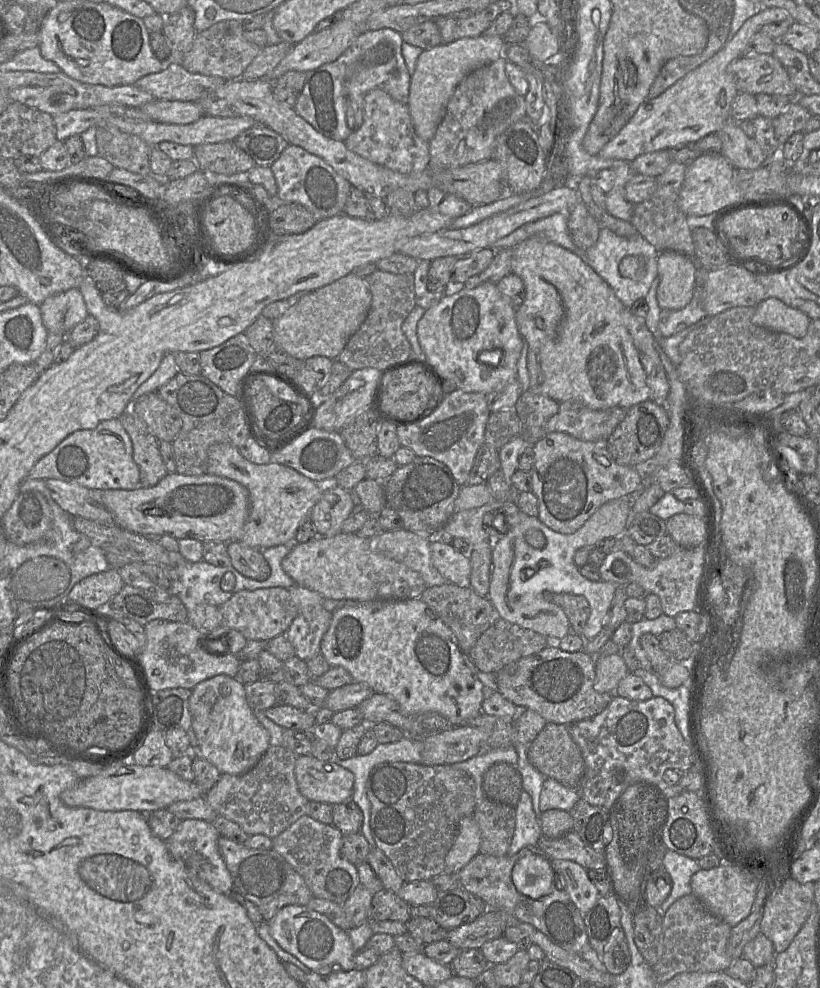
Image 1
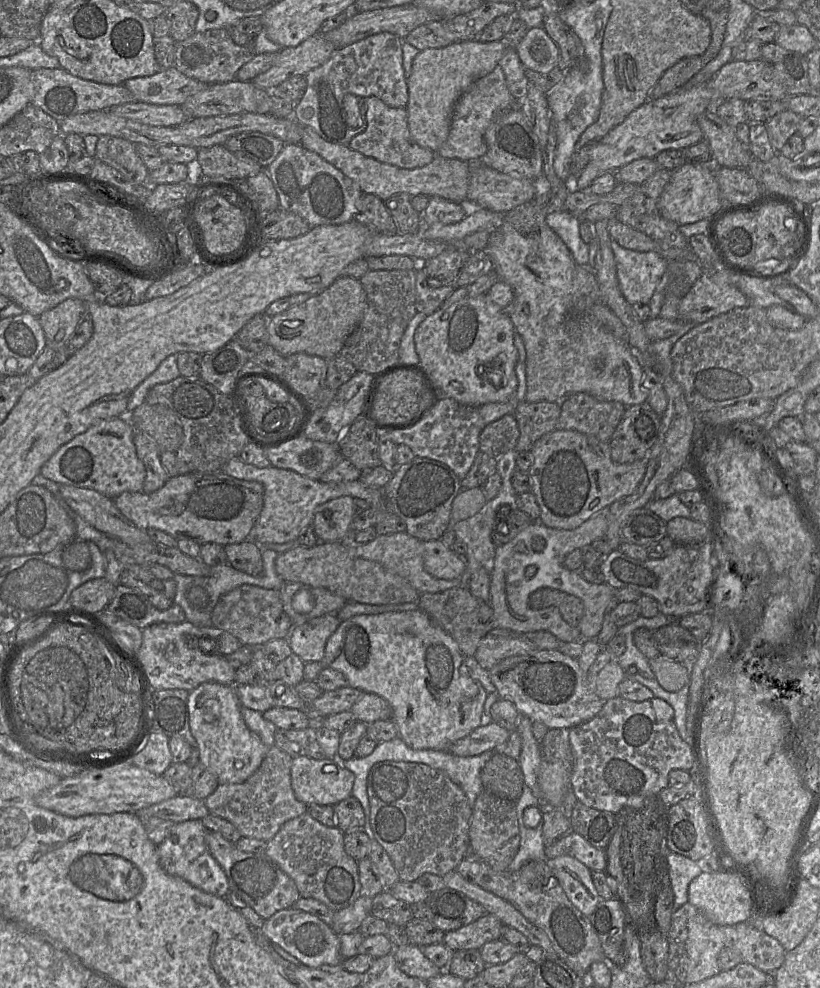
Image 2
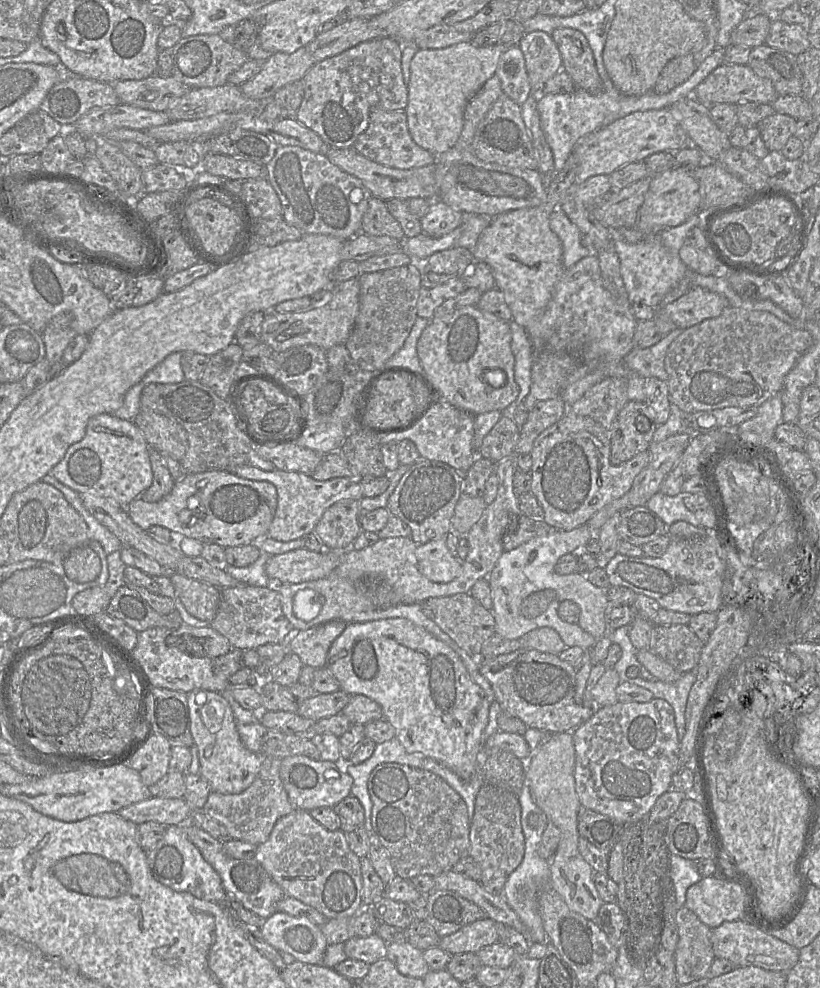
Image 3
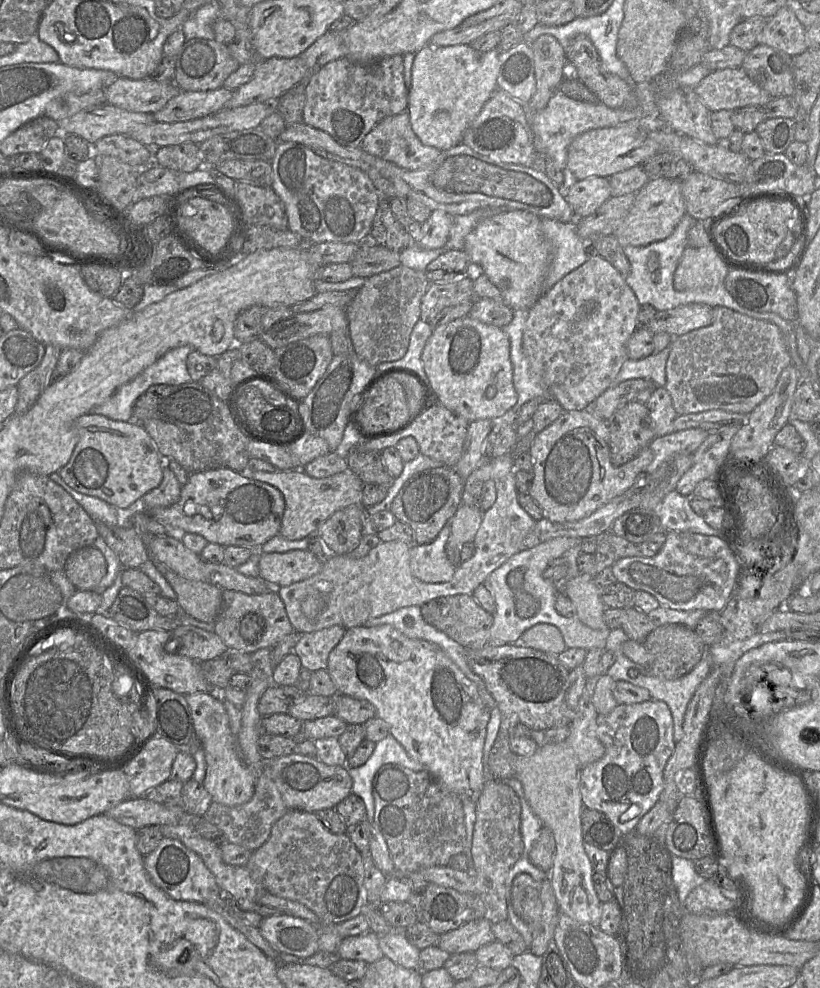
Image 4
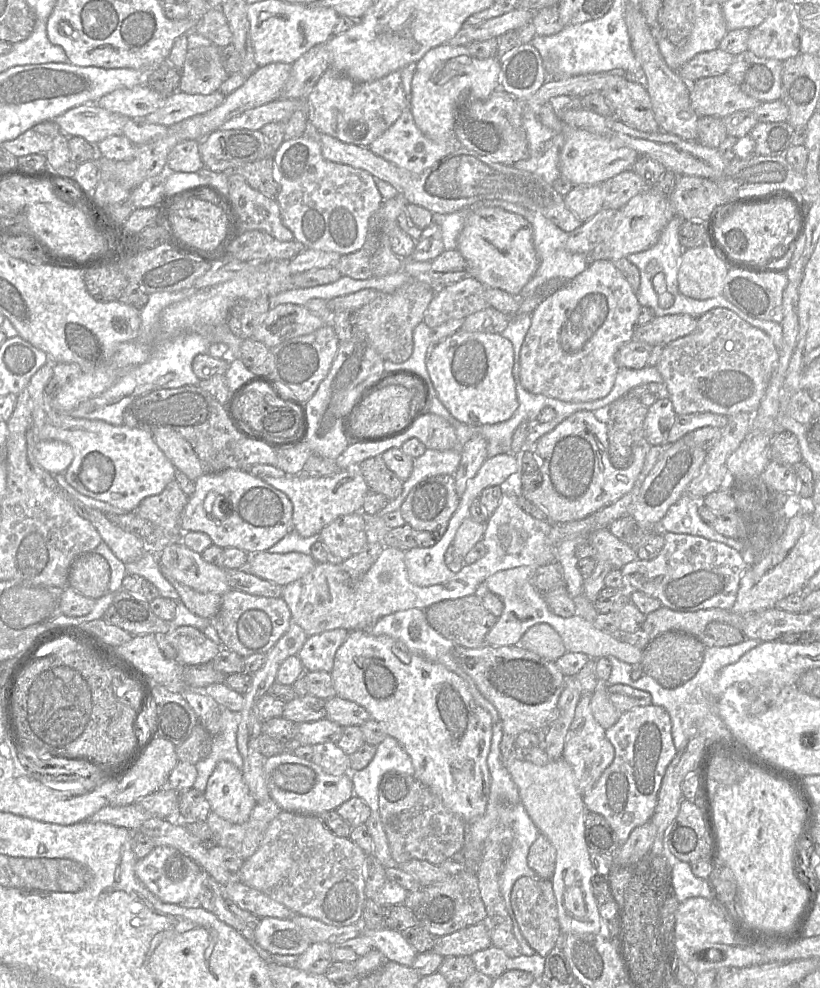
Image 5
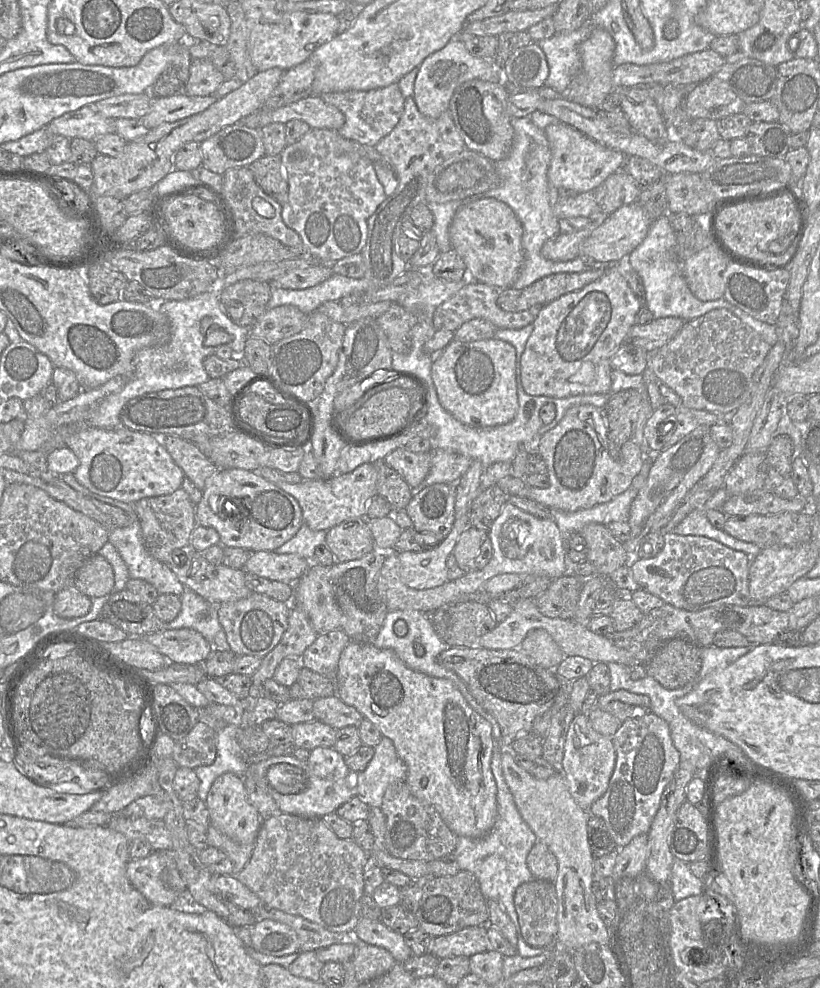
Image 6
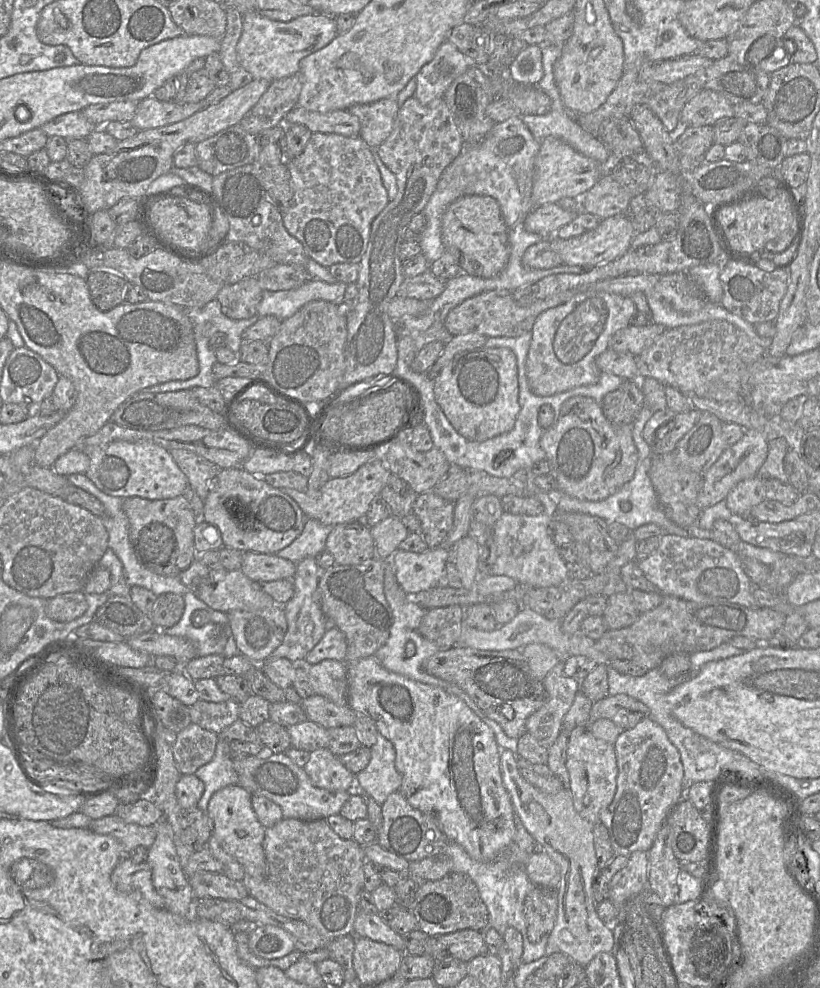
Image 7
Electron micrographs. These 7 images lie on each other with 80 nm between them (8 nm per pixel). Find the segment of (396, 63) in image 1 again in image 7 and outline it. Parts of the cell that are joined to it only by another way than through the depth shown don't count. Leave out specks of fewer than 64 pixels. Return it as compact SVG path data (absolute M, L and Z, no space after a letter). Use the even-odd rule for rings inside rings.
M397 96L368 104L355 104L348 111L359 119L359 136L369 147L377 148L392 132L399 111Z

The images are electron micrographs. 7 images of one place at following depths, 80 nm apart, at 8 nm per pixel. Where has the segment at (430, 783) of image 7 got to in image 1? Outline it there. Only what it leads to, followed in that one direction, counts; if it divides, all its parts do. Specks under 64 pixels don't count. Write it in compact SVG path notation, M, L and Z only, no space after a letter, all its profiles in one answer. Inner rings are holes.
M420 598L369 601L334 610L321 641L321 654L331 667L346 669L355 682L365 683L374 693L395 699L408 715L435 713L446 718L450 726L463 726L482 713L484 685L477 677L477 668L469 653L459 647L452 630Z

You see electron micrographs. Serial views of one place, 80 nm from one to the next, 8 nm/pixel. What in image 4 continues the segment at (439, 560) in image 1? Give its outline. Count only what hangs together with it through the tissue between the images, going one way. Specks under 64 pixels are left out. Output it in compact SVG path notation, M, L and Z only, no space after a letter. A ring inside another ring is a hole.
M451 519L432 542L411 545L410 565L416 578L426 583L444 583L452 579L457 567L446 555L450 535Z

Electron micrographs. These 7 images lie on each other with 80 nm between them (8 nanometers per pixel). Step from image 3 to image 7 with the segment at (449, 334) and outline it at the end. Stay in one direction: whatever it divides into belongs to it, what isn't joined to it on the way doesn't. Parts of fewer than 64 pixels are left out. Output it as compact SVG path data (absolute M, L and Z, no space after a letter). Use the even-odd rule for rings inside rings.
M504 347L461 352L434 377L434 394L449 422L464 438L483 442L509 432L521 409L516 355Z

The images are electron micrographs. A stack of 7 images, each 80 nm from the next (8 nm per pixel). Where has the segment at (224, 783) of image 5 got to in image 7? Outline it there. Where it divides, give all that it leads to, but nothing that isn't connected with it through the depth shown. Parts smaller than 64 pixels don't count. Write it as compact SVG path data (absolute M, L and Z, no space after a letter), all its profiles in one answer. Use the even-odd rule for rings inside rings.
M239 784L226 786L212 795L207 814L212 822L212 835L223 849L242 865L245 874L255 878L264 878L267 871L263 849L266 828L258 820L251 798L251 793Z

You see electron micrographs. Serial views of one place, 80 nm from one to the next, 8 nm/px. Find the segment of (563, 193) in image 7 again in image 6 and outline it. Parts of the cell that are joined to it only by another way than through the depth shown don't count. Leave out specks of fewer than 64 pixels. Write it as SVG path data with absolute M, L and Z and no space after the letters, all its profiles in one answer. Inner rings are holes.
M561 122L548 125L544 132L551 150L547 177L554 189L572 189L578 194L593 191L610 175L621 170L627 158L623 153L609 149Z

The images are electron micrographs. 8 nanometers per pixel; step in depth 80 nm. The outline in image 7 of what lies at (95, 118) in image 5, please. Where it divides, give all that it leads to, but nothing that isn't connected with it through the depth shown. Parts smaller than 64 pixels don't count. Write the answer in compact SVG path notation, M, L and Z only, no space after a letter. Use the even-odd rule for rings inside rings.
M71 112L58 116L40 128L48 137L60 136L67 141L87 139L96 129L82 112Z

